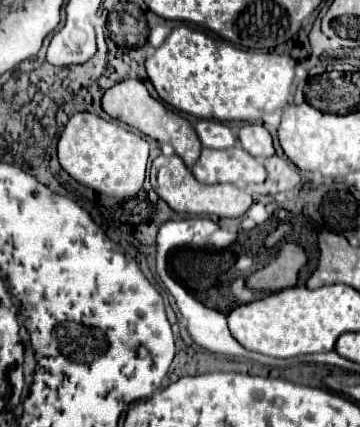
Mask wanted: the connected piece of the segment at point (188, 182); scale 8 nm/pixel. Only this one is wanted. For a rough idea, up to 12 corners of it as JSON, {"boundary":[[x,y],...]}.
{"boundary":[[178,155],[156,157],[154,191],[176,211],[242,217],[252,197],[204,185]]}

